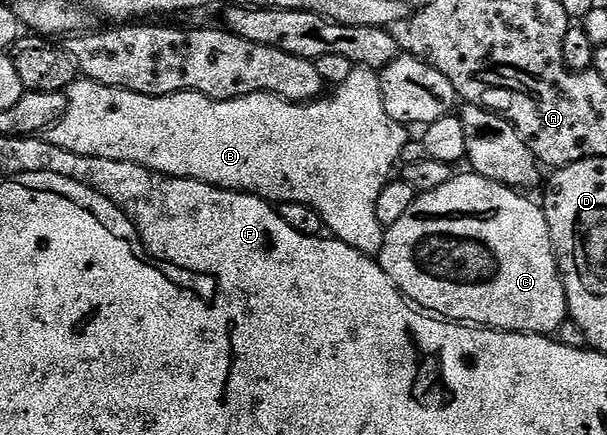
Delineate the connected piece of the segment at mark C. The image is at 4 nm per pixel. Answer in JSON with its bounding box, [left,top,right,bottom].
[378,171,569,335]

